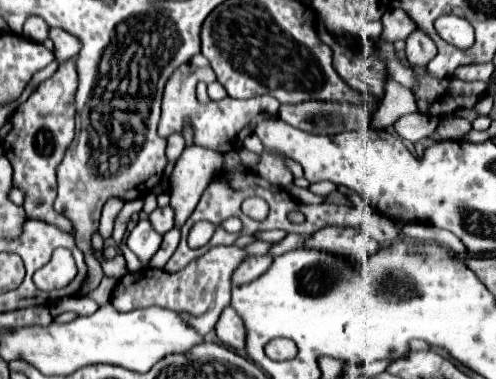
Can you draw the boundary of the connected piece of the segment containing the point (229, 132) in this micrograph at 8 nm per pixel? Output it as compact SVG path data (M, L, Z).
M182 64L178 70L174 70L174 74L170 76L170 82L166 84L164 98L162 98L162 118L158 126L158 136L168 138L170 134L176 134L176 132L182 134L184 124L190 122L190 126L194 128L194 144L226 154L232 150L240 150L244 144L244 138L254 132L258 122L268 120L268 118L278 118L280 104L270 96L258 96L250 100L224 98L220 102L210 102L202 106L196 100L196 84L198 82L210 84L214 80L216 80L216 74L212 68L198 68L192 64Z

